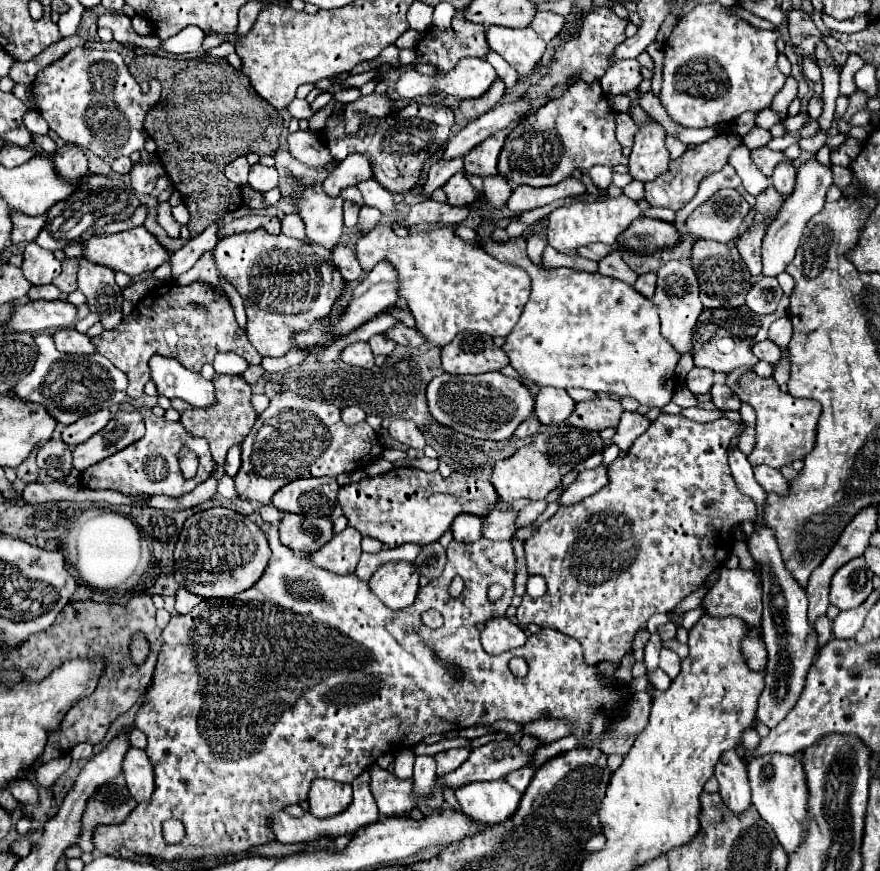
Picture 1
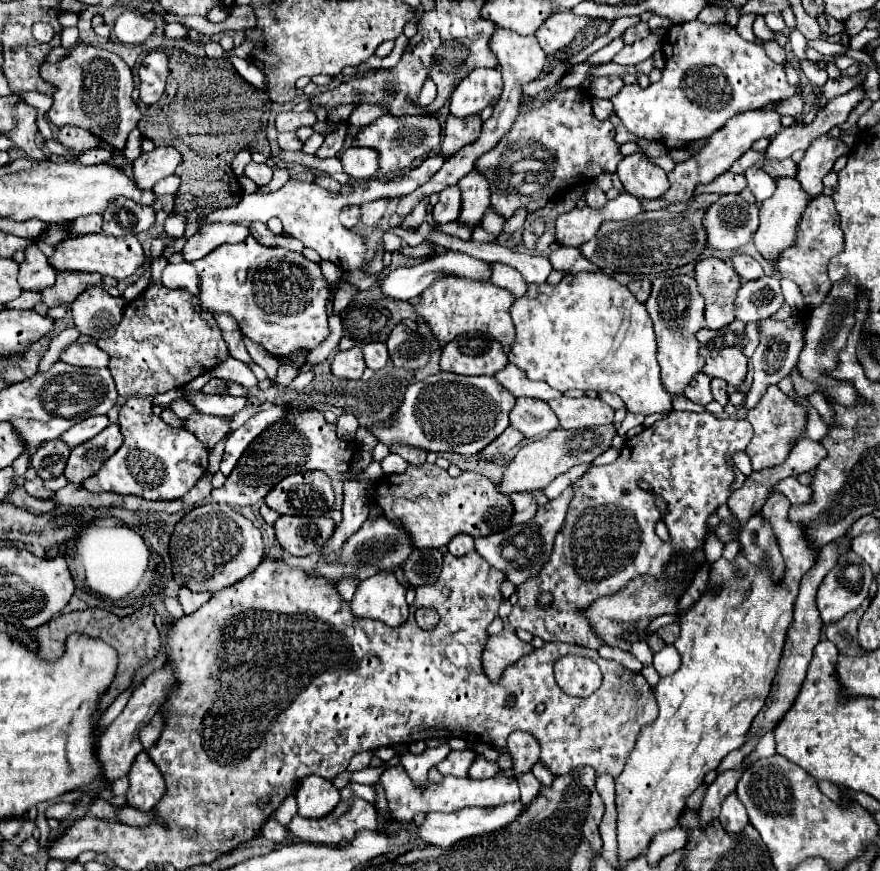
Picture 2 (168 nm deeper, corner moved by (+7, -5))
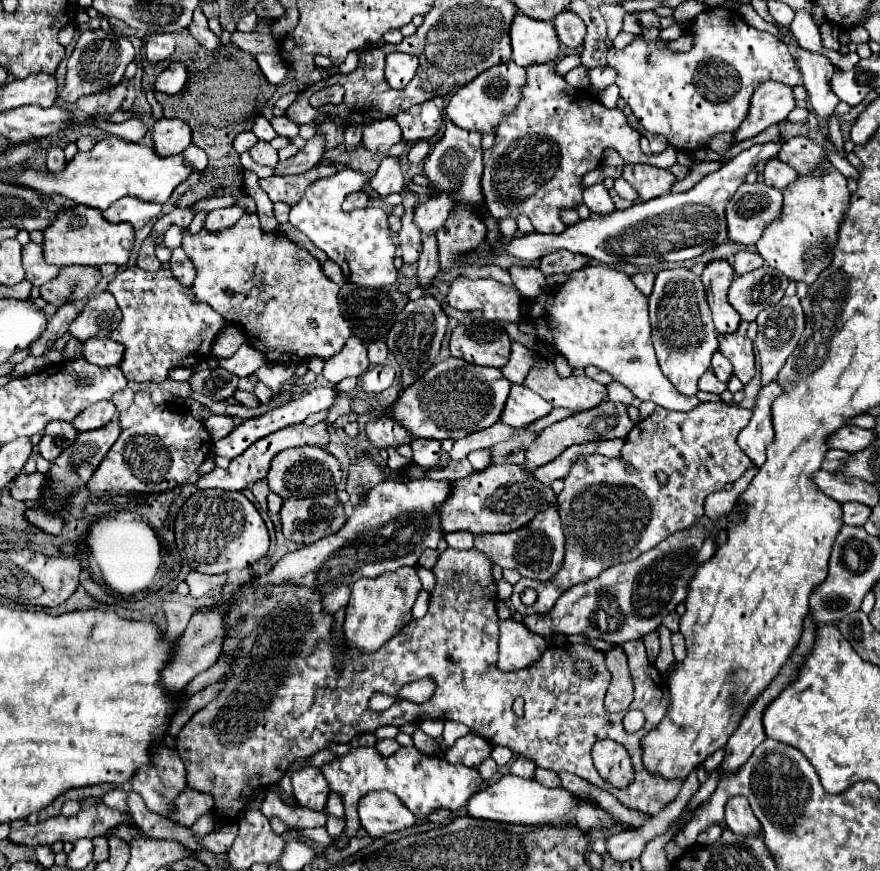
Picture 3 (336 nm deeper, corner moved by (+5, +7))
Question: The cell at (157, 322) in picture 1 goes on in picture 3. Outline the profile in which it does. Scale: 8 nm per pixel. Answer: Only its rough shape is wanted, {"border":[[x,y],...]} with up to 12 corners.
{"border":[[169,269],[117,273],[127,381],[211,355],[225,319]]}

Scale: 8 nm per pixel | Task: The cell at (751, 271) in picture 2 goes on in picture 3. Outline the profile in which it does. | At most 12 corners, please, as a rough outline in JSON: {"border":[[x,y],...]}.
{"border":[[739,251],[733,257],[735,275],[765,265],[755,251]]}

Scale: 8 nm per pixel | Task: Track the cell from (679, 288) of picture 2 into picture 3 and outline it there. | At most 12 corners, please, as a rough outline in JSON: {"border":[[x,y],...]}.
{"border":[[659,271],[649,297],[663,375],[695,395],[717,331],[701,277]]}

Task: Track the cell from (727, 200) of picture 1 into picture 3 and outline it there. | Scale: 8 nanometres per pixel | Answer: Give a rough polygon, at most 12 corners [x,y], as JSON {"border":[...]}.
{"border":[[743,183],[725,209],[727,235],[757,243],[779,217],[781,191]]}

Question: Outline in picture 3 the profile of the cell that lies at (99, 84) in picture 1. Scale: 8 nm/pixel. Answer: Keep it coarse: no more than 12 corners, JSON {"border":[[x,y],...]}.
{"border":[[81,33],[61,99],[117,87],[135,59],[129,39]]}

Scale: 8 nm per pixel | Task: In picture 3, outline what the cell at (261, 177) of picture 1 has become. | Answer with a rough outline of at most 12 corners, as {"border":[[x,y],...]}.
{"border":[[265,143],[249,151],[253,161],[259,165],[277,165],[277,151]]}

